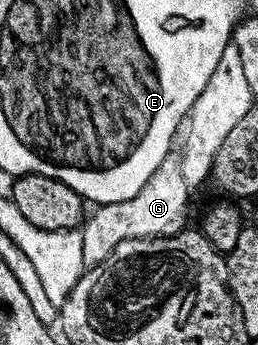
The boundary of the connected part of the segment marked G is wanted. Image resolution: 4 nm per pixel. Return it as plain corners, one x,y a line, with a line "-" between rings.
171,152
166,159
148,176
148,184
132,196
132,200
104,202
97,207
94,215
83,221
80,229
84,236
84,264
87,268
102,262
124,240
137,238
163,238
169,234
179,234
187,229
186,209
190,206
192,187
184,180
182,155

